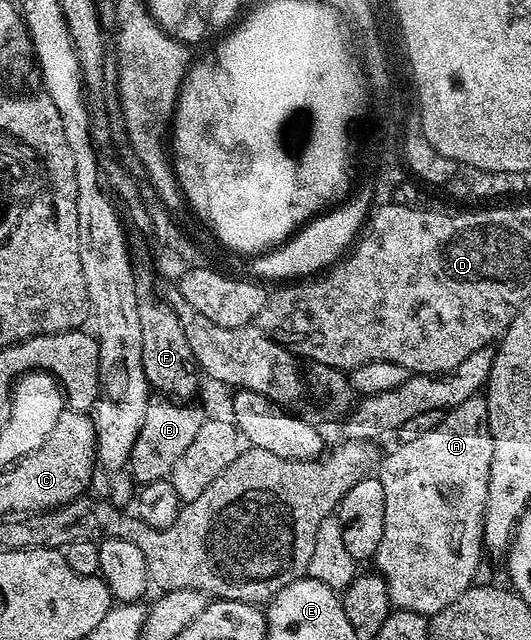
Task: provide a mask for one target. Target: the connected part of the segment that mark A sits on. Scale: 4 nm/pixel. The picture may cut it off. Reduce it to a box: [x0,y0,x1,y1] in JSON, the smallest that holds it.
[374,397,494,616]

